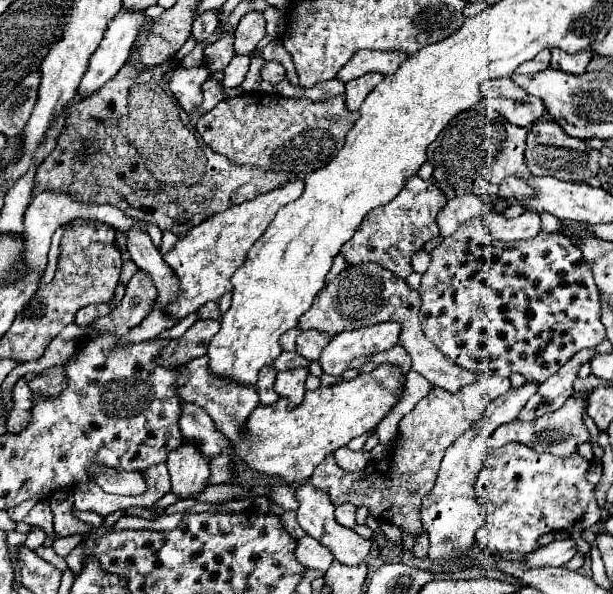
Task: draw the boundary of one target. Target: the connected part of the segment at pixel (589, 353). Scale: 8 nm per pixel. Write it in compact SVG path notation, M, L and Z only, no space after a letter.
M595 348L577 352L563 368L559 368L555 376L539 384L537 392L531 396L531 400L525 404L525 408L517 418L521 418L523 422L531 422L543 414L559 410L565 404L565 400L573 394L573 382L577 380L581 366L589 362L593 356L595 356Z

